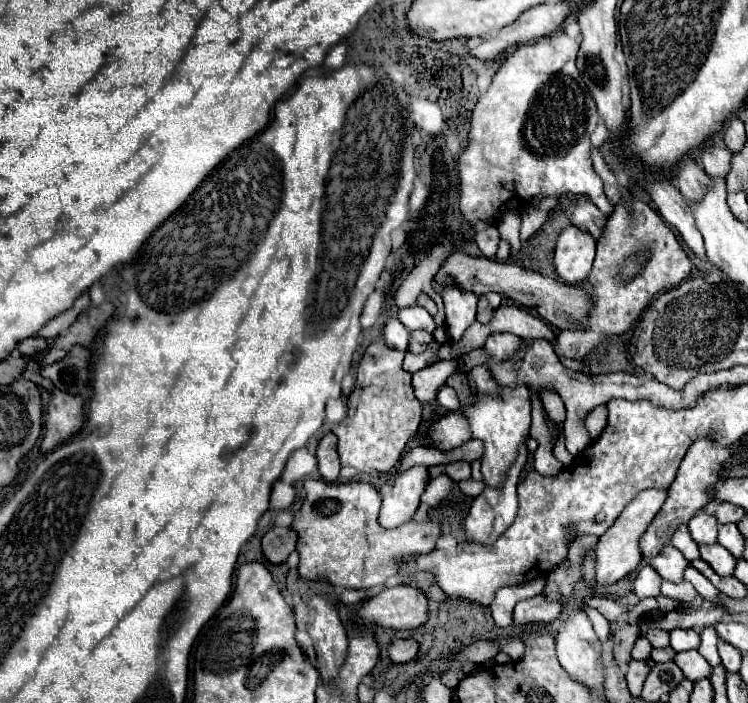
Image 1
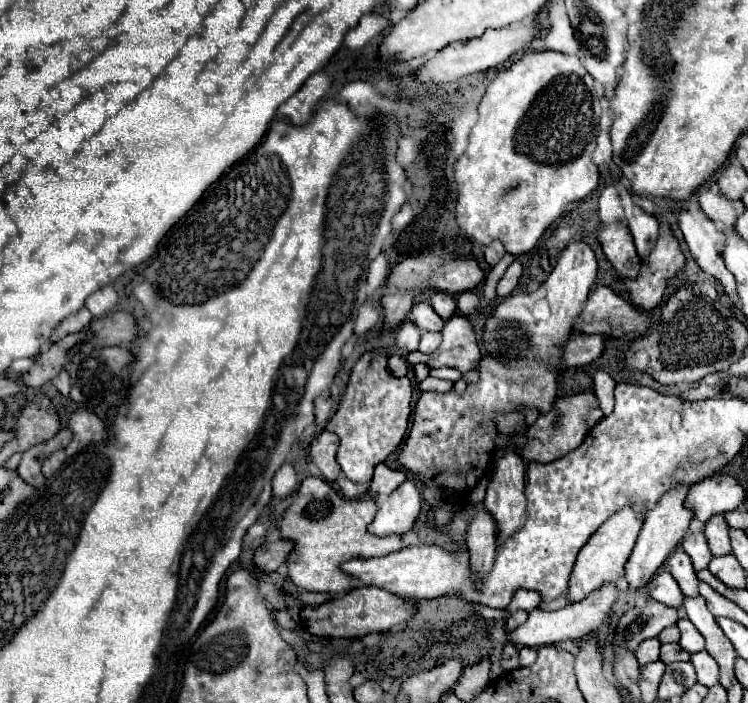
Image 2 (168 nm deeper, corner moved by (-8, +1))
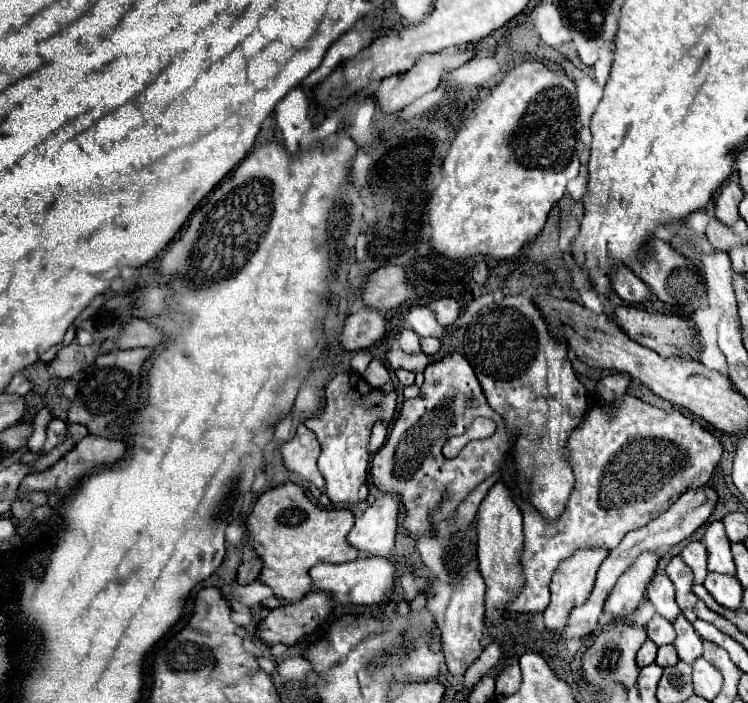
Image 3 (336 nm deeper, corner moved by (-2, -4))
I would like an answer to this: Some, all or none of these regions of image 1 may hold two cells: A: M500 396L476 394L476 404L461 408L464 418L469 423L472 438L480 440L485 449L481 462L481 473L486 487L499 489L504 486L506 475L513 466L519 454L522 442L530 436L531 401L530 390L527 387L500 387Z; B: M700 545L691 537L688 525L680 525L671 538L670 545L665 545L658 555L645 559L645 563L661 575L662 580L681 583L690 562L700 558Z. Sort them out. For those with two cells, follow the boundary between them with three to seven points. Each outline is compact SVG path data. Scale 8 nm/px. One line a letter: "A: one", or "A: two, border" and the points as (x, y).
A: one
B: two, border (670, 544), (680, 552), (689, 562)

